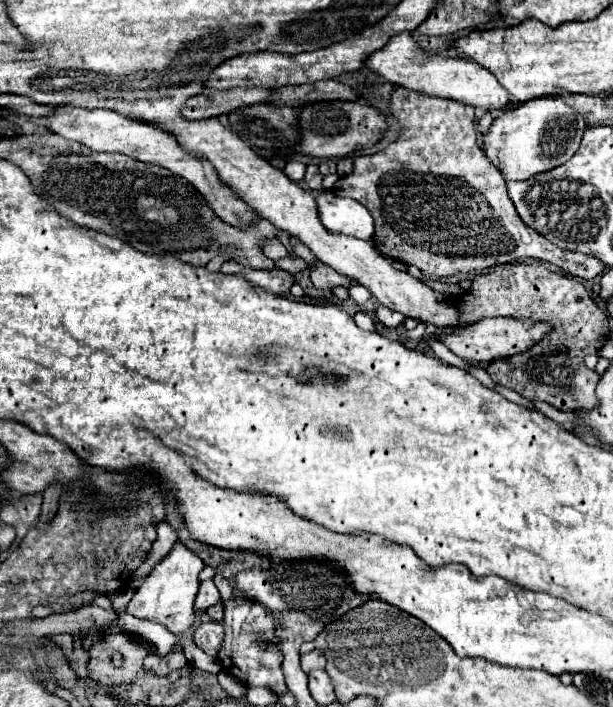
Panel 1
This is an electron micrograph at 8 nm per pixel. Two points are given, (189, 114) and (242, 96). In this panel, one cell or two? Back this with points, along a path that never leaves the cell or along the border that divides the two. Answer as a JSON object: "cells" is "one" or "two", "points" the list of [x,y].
{"cells":"one","points":[[191,116]]}

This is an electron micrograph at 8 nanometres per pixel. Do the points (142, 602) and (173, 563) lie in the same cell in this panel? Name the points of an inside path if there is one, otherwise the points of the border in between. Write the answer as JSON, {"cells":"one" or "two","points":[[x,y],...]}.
{"cells":"one","points":[[158,581]]}

